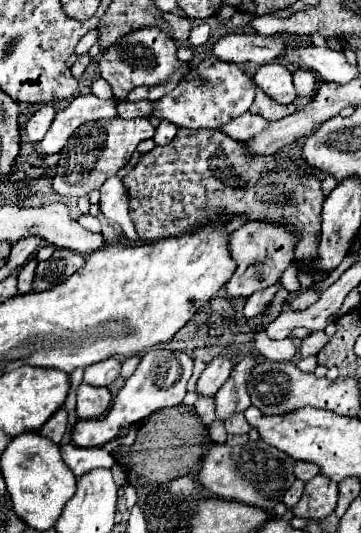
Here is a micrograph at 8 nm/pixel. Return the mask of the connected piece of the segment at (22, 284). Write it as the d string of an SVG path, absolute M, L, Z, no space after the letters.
M29 259L21 273L17 275L17 288L19 294L26 294L33 291L33 277L35 277L35 267L37 267L37 261L35 259Z

